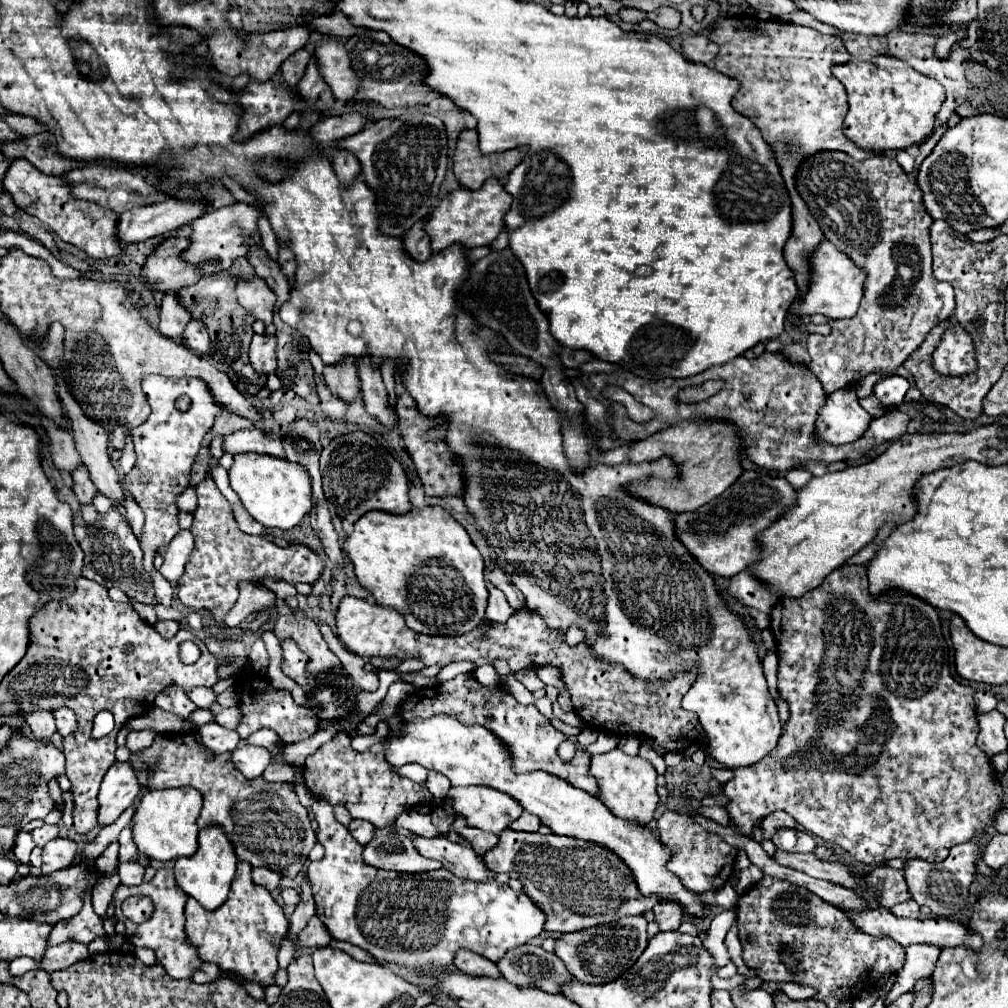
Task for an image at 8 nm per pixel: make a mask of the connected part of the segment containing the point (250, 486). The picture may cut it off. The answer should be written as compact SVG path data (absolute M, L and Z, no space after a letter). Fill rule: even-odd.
M240 453L234 455L234 465L228 471L228 479L230 479L230 487L242 499L246 511L264 527L292 529L312 509L310 473L298 463L276 459L272 455Z

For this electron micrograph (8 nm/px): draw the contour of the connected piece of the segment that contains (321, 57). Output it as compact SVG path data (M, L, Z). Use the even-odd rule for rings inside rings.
M328 41L314 49L320 73L340 101L352 99L360 91L360 77L352 69L352 61L342 41Z

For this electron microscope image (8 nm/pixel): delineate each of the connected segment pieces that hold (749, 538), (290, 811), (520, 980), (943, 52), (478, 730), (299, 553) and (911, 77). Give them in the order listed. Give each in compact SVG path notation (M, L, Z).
M746 469L732 487L696 511L676 515L676 535L712 575L734 577L748 569L762 553L756 537L786 509L794 507L796 489L784 477L770 477L764 469Z
M156 733L152 745L134 755L150 767L148 789L160 791L160 789L182 787L182 785L190 785L190 787L198 789L204 797L204 807L198 817L198 827L222 825L224 831L228 833L240 861L248 861L254 867L270 867L272 871L278 871L280 875L286 875L286 877L296 877L300 871L304 871L306 857L316 843L316 833L310 827L306 807L300 805L300 799L290 785L266 783L262 777L246 779L232 765L232 759L224 761L224 759L216 757L208 747L204 747L202 741L198 739L198 733Z
M526 943L510 949L498 963L504 979L520 987L536 987L546 993L560 993L560 981L572 981L564 961L538 945Z
M946 31L943 36L937 40L935 46L937 56L941 58L947 57L956 39L962 39L962 37L966 37L966 31Z
M446 715L402 721L402 737L396 737L392 733L392 741L386 747L386 759L394 767L400 767L406 763L420 763L426 769L440 771L452 781L452 787L486 785L486 787L504 791L512 795L516 801L520 801L524 811L538 815L540 821L548 825L556 835L568 835L576 839L594 841L614 851L632 869L640 893L644 895L654 893L660 899L686 905L686 911L692 917L700 917L706 911L704 903L692 891L688 891L676 879L674 873L666 869L666 861L670 855L666 849L662 849L660 839L648 827L632 825L616 817L598 797L550 773L536 773L536 775L512 773L512 757L508 757L508 749L504 749L504 743L494 733L488 733L488 729L484 727L462 725L456 719L446 717Z
M206 477L196 485L198 507L194 511L192 535L194 535L194 551L186 563L186 571L178 585L178 599L192 611L210 609L218 623L224 623L228 611L234 607L240 589L238 583L250 581L256 583L258 579L274 579L274 581L288 581L296 583L314 583L324 563L322 559L308 549L306 545L288 545L278 547L276 543L268 541L266 537L256 537L240 531L234 521L234 513L226 497L220 493L212 477Z
M884 55L884 57L872 57L868 61L848 61L842 65L834 65L832 73L840 79L840 83L848 91L850 107L844 121L844 135L862 149L874 149L874 151L906 149L914 143L922 143L932 133L934 117L944 101L944 89L938 89L938 85L922 85L922 75L910 65L900 63L890 55Z

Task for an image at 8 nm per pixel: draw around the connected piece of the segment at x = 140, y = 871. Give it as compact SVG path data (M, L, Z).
M120 863L118 877L122 885L140 885L144 881L144 867L140 863Z

